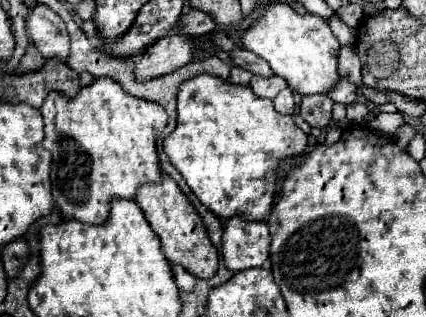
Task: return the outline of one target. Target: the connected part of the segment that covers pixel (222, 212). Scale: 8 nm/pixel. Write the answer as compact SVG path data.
M206 72L182 82L176 100L178 124L174 132L164 138L164 152L182 174L186 184L218 218L230 218L236 212L242 212L248 220L264 220L264 216L272 210L280 162L286 158L302 156L308 146L308 136L292 122L290 116L276 112L272 100L258 98L250 86L228 84L226 80L220 80L220 76Z

